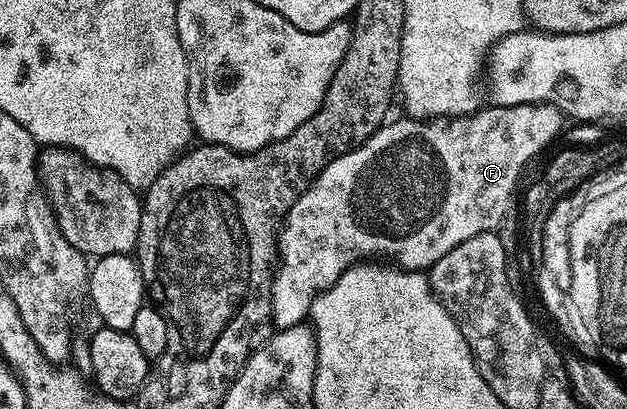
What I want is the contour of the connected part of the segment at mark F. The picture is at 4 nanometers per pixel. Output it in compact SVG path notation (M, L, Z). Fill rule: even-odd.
M529 102L515 106L487 105L485 108L475 110L469 116L434 116L426 121L414 116L406 116L403 122L387 121L362 146L350 150L347 154L342 154L339 158L330 159L326 163L326 167L318 173L318 177L298 197L296 204L292 206L284 219L278 240L281 265L277 267L274 287L270 290L270 303L274 312L273 325L285 328L305 323L315 298L325 290L330 290L336 284L336 280L340 280L340 276L344 276L346 270L351 270L363 260L389 260L395 267L407 272L426 272L436 264L436 260L440 260L440 256L448 256L448 252L452 252L452 248L464 244L464 240L472 240L472 236L497 231L498 225L505 220L506 213L509 212L510 205L514 202L514 189L518 186L522 165L532 161L561 132L562 122L564 123L562 111L556 106L548 105L547 102ZM426 150L434 157L435 164L442 169L438 182L426 182Z

